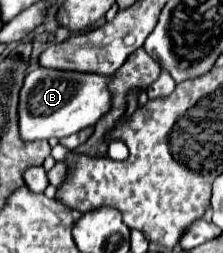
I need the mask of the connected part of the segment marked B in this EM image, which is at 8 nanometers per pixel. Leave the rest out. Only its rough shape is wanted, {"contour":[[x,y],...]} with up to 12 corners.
{"contour":[[36,69],[18,103],[24,141],[68,137],[110,109],[112,77]]}

